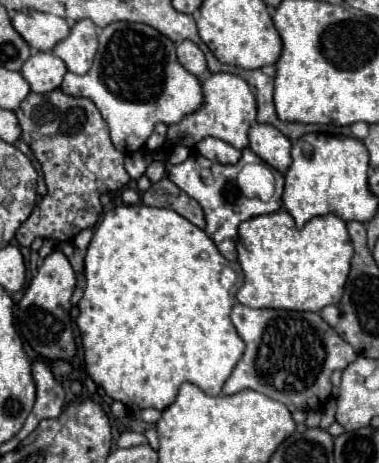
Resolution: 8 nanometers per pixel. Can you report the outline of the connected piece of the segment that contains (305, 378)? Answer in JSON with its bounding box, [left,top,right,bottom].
[223,304,357,412]

